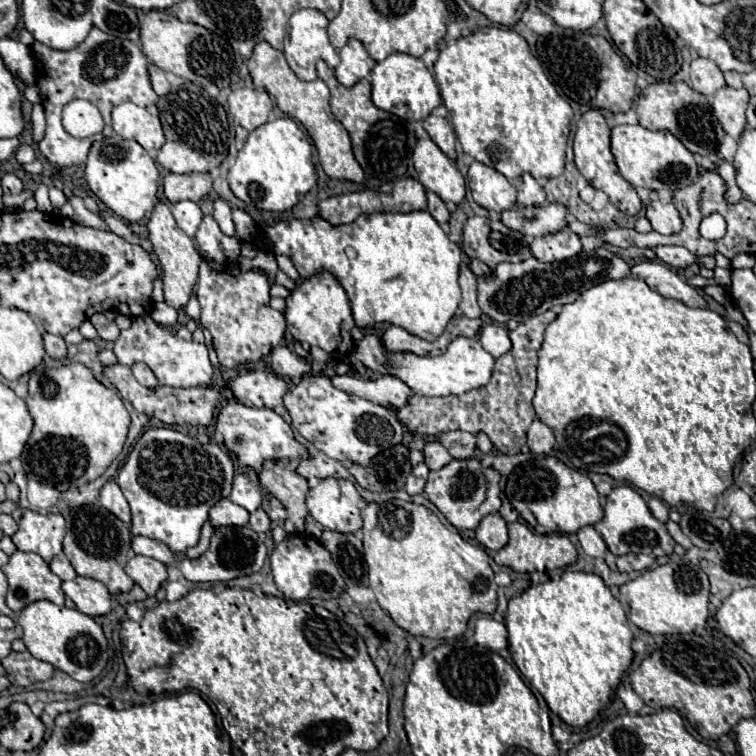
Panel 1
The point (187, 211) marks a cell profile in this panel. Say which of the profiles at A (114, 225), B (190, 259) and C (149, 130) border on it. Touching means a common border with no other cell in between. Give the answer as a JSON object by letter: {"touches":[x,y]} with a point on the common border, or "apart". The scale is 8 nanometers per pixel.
{"A":"apart","B":{"touches":[179,226]},"C":"apart"}

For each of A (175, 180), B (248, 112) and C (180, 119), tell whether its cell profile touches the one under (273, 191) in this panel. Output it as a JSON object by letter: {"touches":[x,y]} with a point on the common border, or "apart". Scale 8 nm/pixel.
{"A":"apart","B":{"touches":[259,125]},"C":{"touches":[227,147]}}

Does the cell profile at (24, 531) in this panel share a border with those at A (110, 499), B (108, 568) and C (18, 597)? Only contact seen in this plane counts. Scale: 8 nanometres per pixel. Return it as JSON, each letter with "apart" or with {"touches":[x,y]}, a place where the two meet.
{"A":"apart","B":{"touches":[64,534]},"C":{"touches":[36,553]}}

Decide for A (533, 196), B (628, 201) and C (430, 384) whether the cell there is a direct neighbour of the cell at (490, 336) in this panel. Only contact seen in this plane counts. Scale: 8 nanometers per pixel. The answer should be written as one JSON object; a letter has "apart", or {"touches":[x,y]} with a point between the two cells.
{"A":"apart","B":"apart","C":{"touches":[484,348]}}

